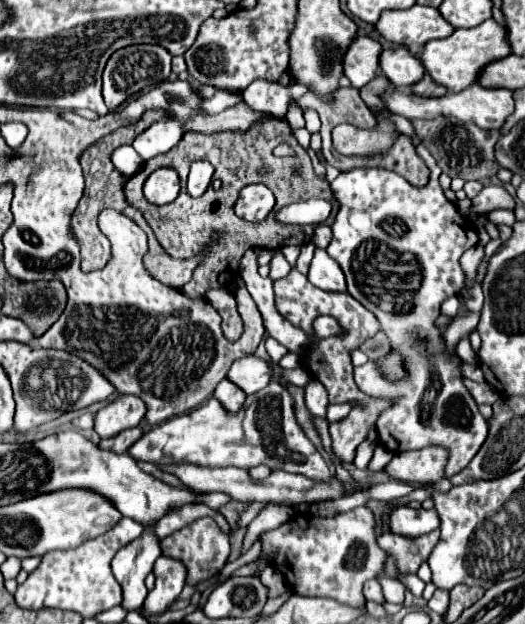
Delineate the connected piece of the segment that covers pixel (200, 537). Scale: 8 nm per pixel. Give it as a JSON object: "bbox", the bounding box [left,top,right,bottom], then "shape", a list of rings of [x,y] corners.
{"bbox":[160,517,230,587],"shape":[[[210,517],[196,519],[188,527],[182,527],[178,531],[174,531],[172,535],[160,539],[160,549],[162,549],[164,557],[178,559],[180,563],[184,563],[184,567],[186,567],[186,585],[192,585],[192,587],[198,587],[202,581],[208,581],[214,575],[218,575],[224,569],[224,565],[230,557],[228,535],[222,535],[220,527]]]}

